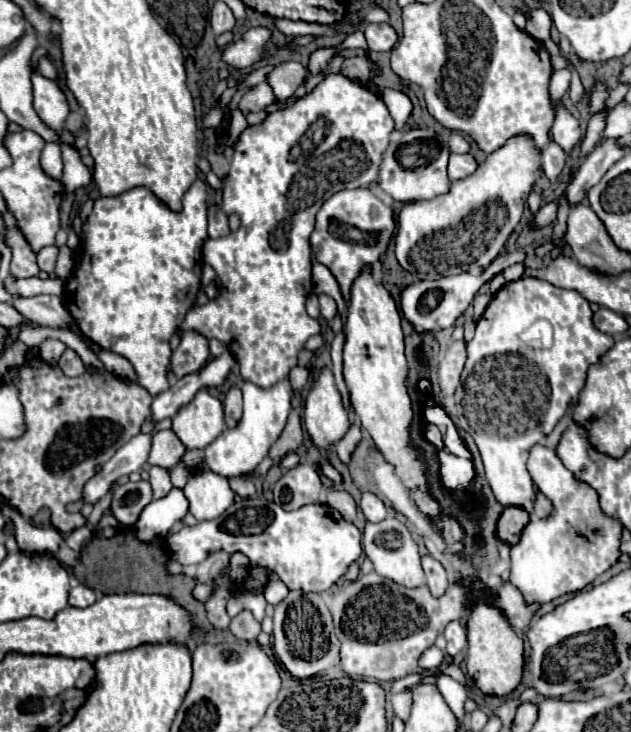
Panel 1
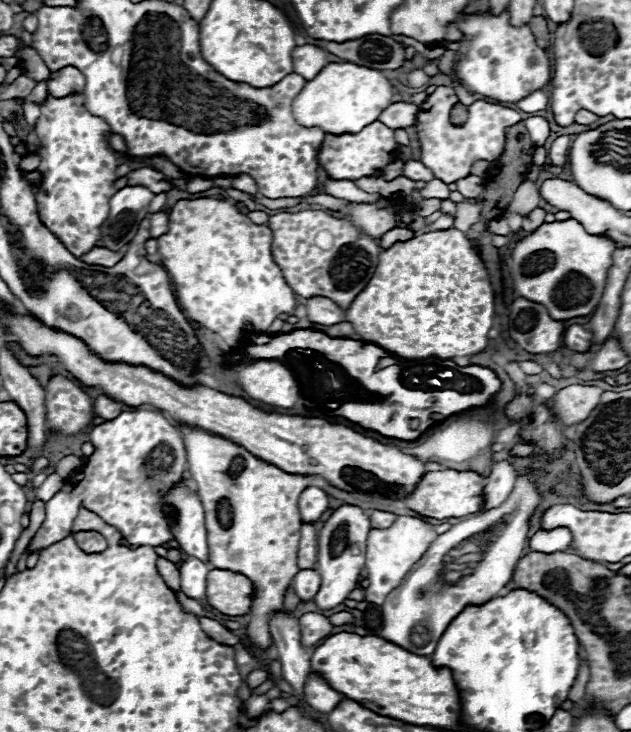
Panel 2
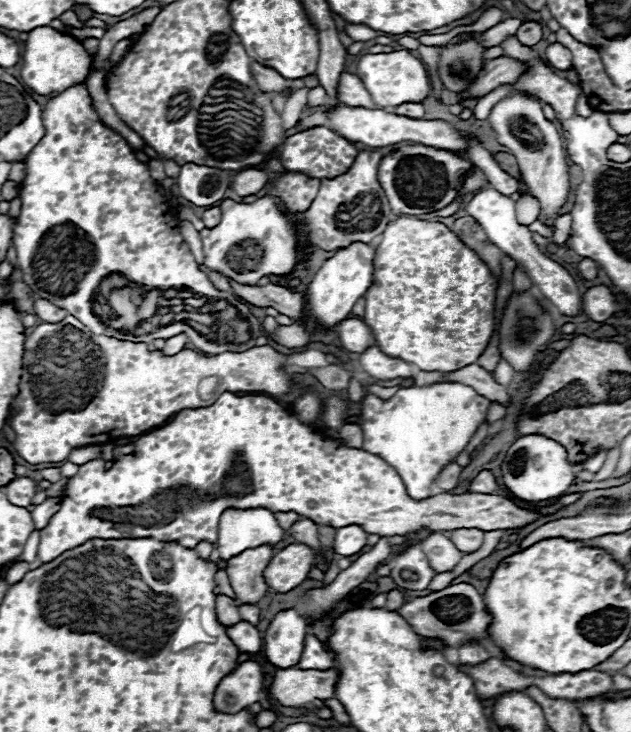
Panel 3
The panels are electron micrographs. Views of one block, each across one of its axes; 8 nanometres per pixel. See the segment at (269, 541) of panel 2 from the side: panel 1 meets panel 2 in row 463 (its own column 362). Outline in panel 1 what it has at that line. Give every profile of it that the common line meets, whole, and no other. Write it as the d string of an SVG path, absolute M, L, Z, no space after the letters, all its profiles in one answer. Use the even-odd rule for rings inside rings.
M368 188L340 190L332 198L328 198L316 214L316 228L310 236L312 256L334 274L342 288L344 300L348 300L354 278L360 274L362 266L374 264L384 254L392 234L392 210L382 200L378 200Z

